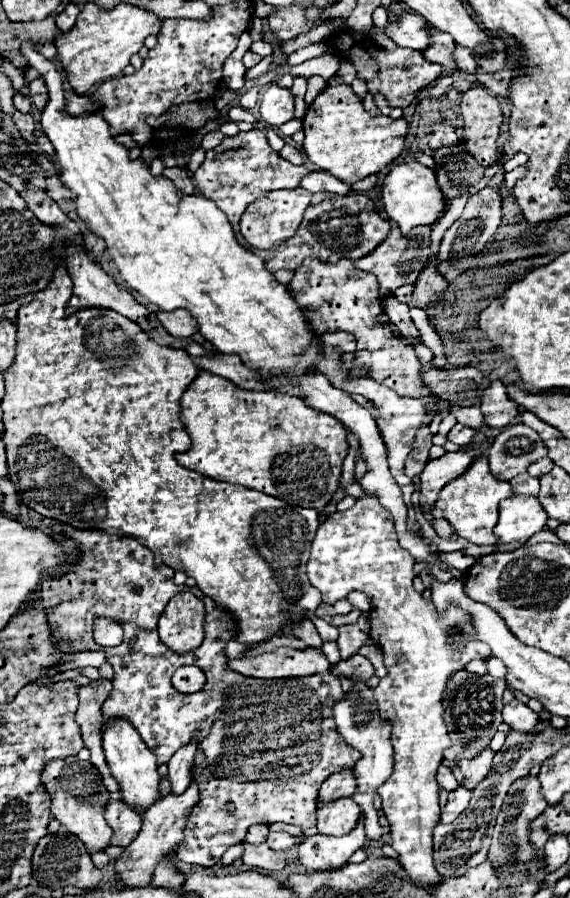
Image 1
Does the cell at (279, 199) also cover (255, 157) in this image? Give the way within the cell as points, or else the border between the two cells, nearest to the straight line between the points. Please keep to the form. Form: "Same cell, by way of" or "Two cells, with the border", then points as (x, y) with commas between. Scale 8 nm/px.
Two cells, with the border (244, 239), (244, 236), (240, 233), (239, 224), (248, 205), (251, 205), (258, 197), (268, 192), (296, 189), (299, 186)

